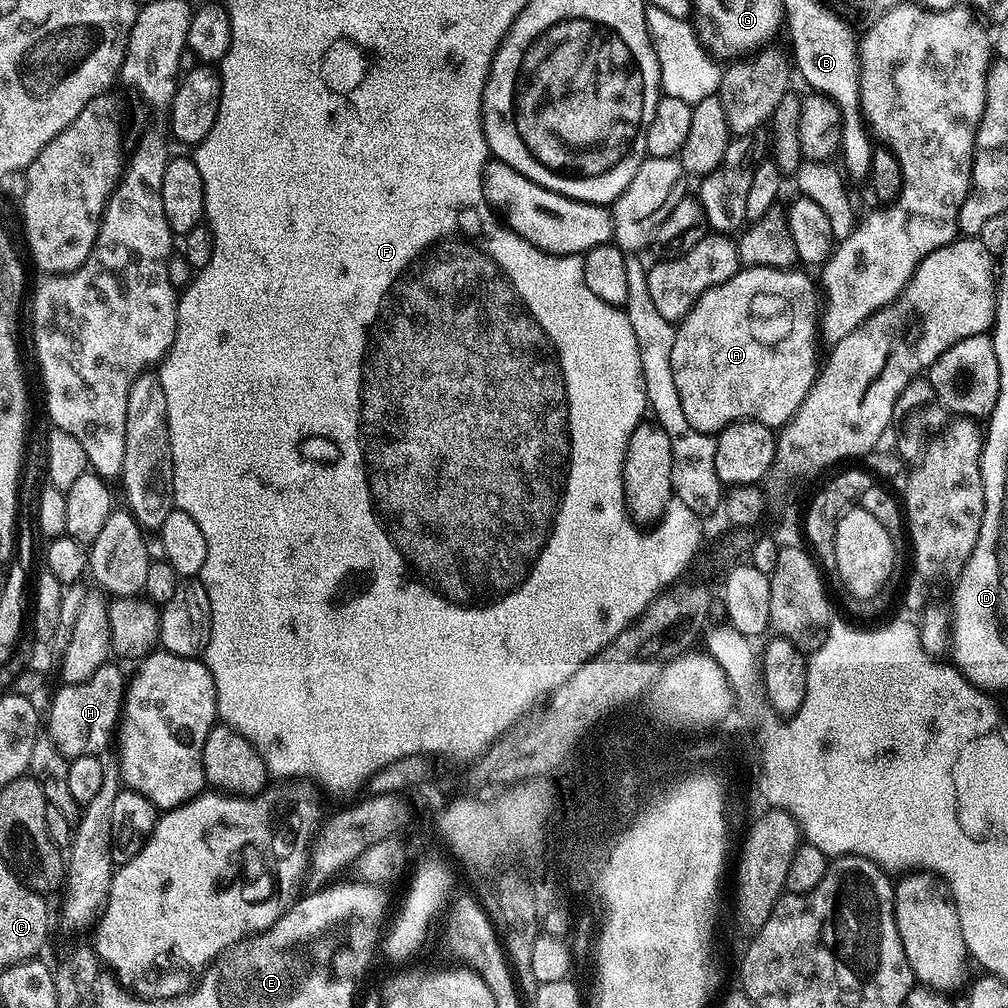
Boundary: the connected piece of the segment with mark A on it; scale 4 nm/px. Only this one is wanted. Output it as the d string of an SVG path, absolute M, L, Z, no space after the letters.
M741 267L734 278L706 290L679 321L674 350L670 350L670 370L674 370L674 386L678 386L682 411L694 430L719 434L735 420L757 420L779 430L802 406L818 371L818 306L816 310L816 288L811 278L796 271Z

